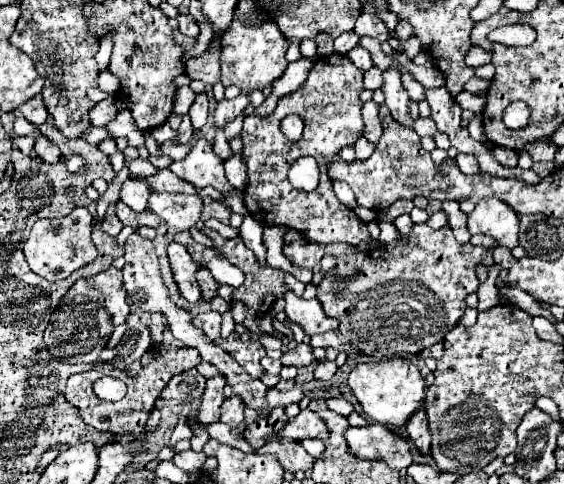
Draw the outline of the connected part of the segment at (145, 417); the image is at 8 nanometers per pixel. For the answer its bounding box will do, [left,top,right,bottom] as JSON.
[65,345,201,437]

